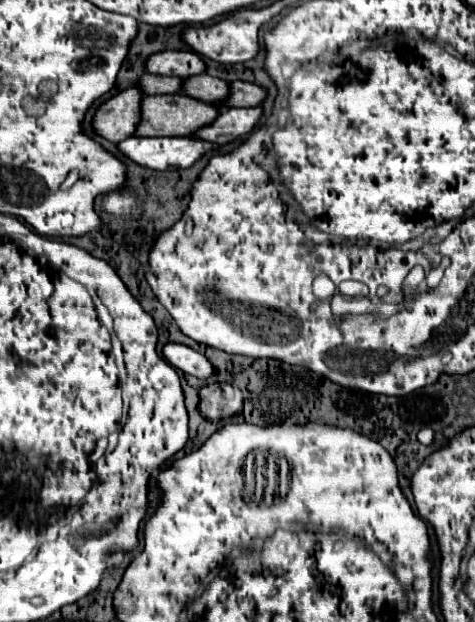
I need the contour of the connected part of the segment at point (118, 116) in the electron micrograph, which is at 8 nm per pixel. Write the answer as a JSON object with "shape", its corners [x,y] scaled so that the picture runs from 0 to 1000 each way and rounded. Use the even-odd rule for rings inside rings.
{"shape":[[[280,138],[217,164],[196,190],[200,212],[242,232],[276,222],[297,196],[301,154],[301,145],[293,138]]]}

